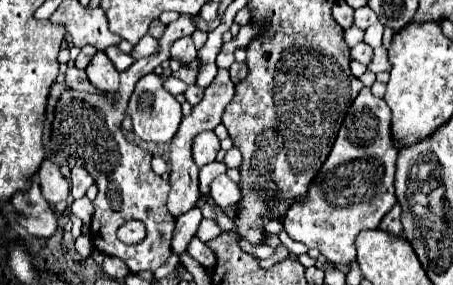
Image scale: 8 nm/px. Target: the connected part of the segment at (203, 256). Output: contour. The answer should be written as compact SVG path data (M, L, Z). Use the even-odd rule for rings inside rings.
M197 236L192 238L187 252L205 268L213 267L216 264L215 253Z

